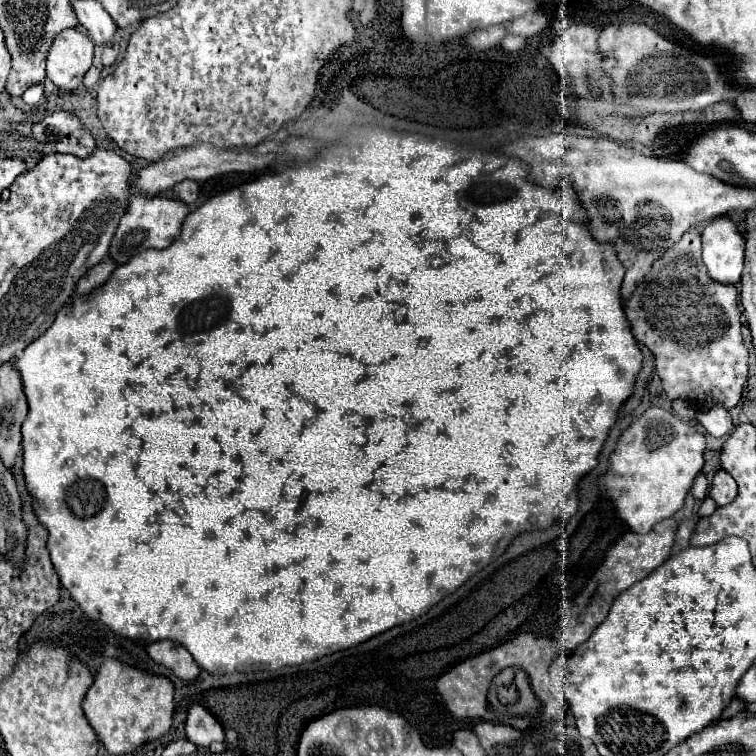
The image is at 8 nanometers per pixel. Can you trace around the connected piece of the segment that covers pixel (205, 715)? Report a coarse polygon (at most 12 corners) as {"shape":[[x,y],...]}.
{"shape":[[199,703],[185,721],[187,739],[197,747],[225,741],[221,723]]}

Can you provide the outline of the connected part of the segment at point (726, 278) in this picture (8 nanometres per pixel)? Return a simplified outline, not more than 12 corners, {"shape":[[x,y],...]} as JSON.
{"shape":[[727,215],[703,229],[711,279],[739,285],[745,239]]}

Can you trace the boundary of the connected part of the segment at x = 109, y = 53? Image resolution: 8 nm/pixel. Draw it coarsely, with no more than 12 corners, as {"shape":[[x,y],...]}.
{"shape":[[111,43],[103,49],[101,63],[115,65],[119,45]]}

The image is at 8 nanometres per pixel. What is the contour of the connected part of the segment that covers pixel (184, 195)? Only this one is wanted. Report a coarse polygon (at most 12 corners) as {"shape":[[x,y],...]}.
{"shape":[[195,181],[177,185],[175,197],[191,205],[197,199],[199,185]]}

